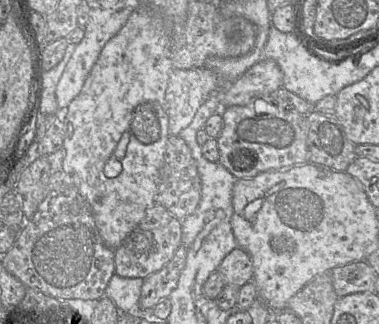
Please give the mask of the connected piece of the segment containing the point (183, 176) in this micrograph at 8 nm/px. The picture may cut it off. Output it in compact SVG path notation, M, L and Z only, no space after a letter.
M179 135L168 136L163 164L160 170L155 204L165 208L179 220L191 215L201 198L201 179L190 148Z

